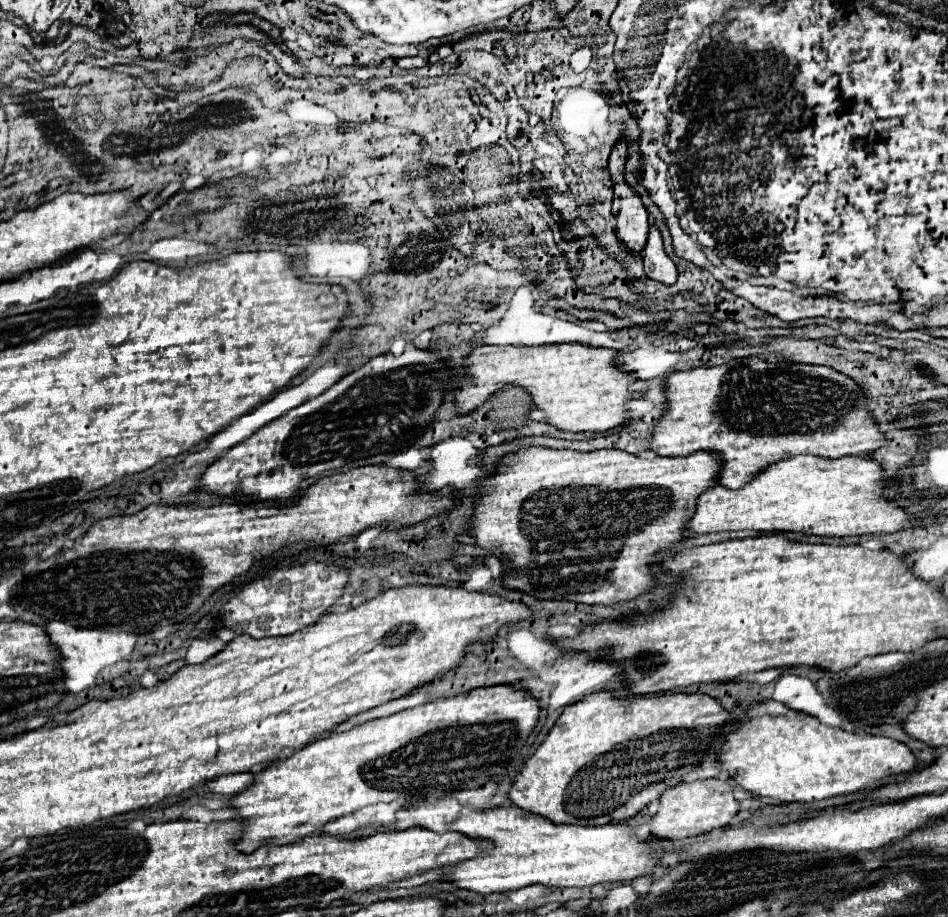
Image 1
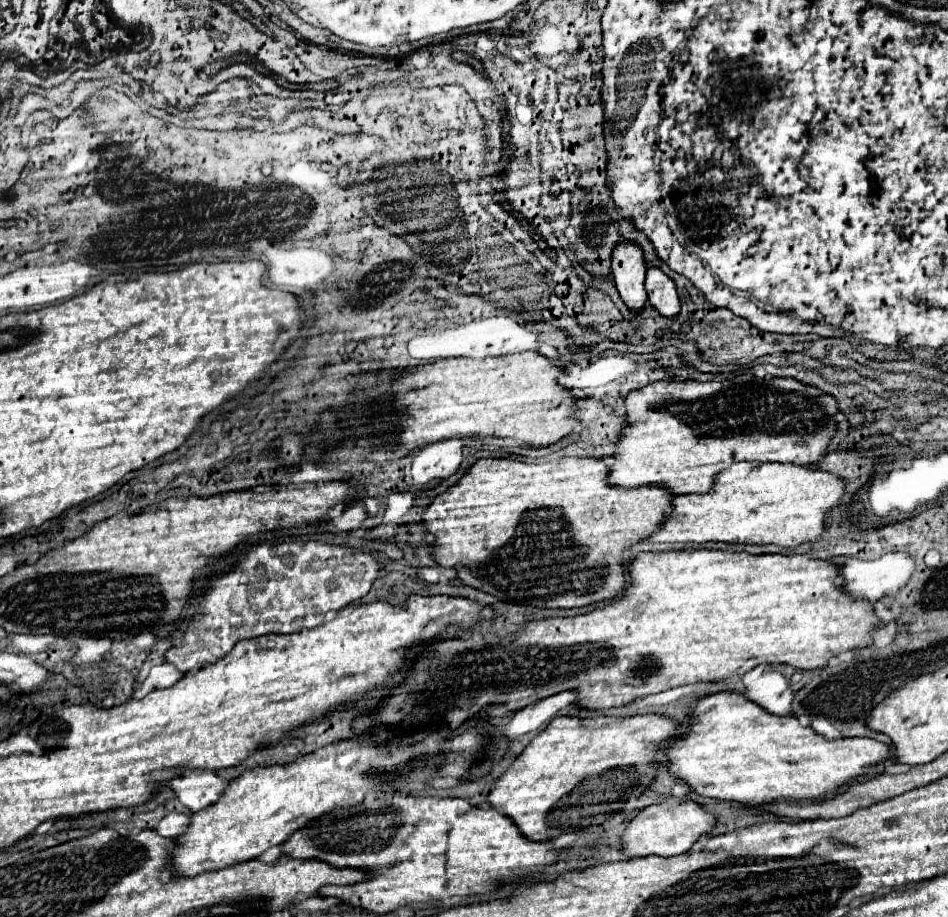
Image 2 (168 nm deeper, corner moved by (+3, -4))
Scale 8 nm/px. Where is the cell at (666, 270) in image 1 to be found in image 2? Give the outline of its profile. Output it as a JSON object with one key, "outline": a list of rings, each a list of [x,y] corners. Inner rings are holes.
{"outline":[[[659,268],[647,270],[645,288],[649,294],[649,306],[655,308],[665,318],[675,318],[681,310],[681,302],[675,290],[675,284],[669,276],[665,276]]]}

